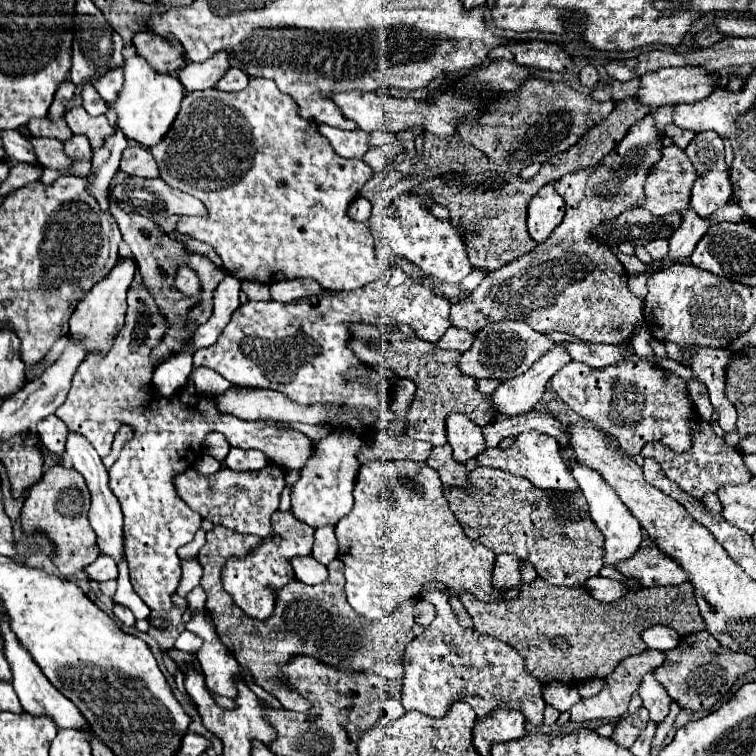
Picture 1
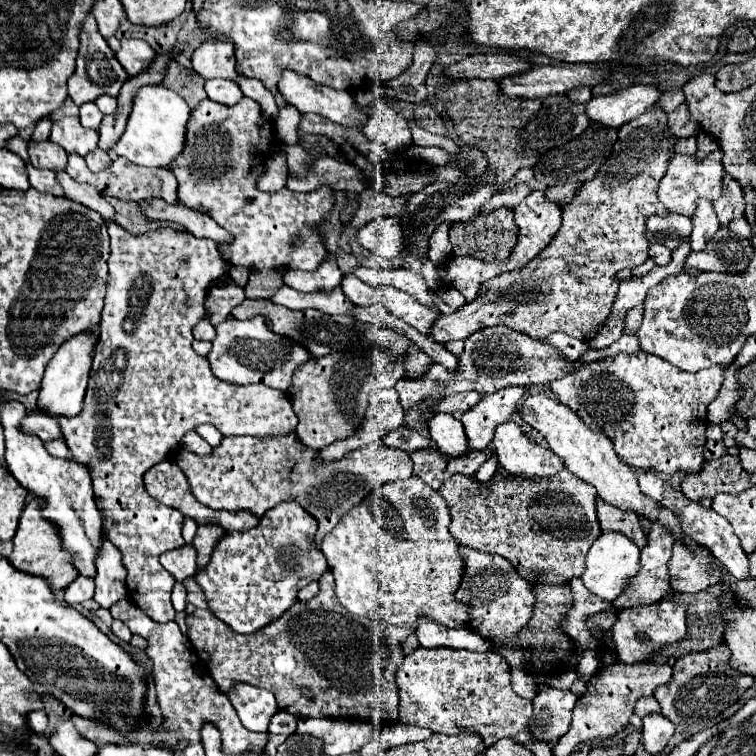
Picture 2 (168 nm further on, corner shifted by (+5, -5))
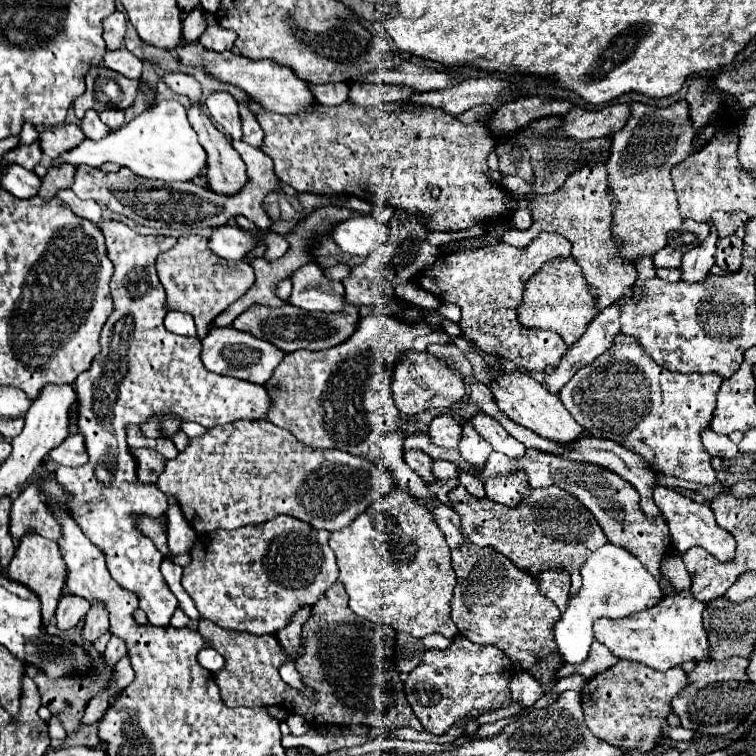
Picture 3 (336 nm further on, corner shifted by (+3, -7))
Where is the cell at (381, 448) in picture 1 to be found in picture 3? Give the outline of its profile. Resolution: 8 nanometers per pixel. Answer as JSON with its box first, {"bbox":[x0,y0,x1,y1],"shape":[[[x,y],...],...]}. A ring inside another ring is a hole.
{"bbox":[157,421,395,533],"shape":[[[235,421],[233,425],[209,429],[199,439],[191,439],[185,451],[167,461],[157,487],[165,495],[177,497],[187,523],[197,533],[265,523],[275,515],[291,515],[315,529],[339,531],[373,505],[373,501],[387,495],[395,487],[395,481],[389,471],[365,455],[343,453],[339,449],[313,449],[271,421]]]}

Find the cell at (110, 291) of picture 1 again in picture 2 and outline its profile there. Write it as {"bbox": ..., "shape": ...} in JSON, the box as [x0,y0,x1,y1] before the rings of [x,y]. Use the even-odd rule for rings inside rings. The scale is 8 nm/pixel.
{"bbox":[35,333,97,417],"shape":[[[89,333],[89,335],[69,337],[59,347],[59,351],[49,361],[43,381],[41,381],[37,407],[35,407],[39,413],[47,413],[51,417],[71,417],[81,411],[83,395],[87,389],[89,371],[91,371],[91,355],[95,351],[95,345],[97,345],[97,337],[95,337],[95,333]]]}

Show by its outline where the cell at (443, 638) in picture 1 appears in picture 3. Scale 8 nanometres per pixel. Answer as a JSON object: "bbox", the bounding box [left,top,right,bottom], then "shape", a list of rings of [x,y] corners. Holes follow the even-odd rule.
{"bbox":[405,635,513,735],"shape":[[[455,635],[451,647],[443,651],[425,651],[421,663],[405,679],[405,695],[423,729],[433,735],[443,735],[455,723],[463,721],[473,709],[483,709],[485,713],[491,713],[509,707],[511,679],[513,663],[499,647],[475,645],[461,635]]]}

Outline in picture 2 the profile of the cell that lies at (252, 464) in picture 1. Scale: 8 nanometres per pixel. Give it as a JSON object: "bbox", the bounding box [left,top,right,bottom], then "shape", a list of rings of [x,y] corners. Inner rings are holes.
{"bbox":[195,423,222,447],"shape":[[[209,423],[199,425],[195,428],[195,432],[204,438],[212,447],[219,445],[222,439],[221,433],[215,426]]]}

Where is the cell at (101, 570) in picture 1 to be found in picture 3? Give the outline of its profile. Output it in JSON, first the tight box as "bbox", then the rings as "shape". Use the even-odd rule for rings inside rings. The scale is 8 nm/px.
{"bbox":[55,593,89,631],"shape":[[[71,593],[61,597],[57,613],[55,613],[57,627],[63,629],[63,631],[75,627],[79,623],[79,619],[85,617],[87,611],[89,611],[89,601],[85,601],[83,597],[77,597],[77,595],[71,595]]]}

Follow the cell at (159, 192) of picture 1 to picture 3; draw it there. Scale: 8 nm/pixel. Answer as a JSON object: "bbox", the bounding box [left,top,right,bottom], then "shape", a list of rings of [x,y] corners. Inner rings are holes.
{"bbox":[209,225,253,261],"shape":[[[221,225],[209,237],[209,249],[227,261],[239,261],[253,249],[253,237],[235,225]]]}

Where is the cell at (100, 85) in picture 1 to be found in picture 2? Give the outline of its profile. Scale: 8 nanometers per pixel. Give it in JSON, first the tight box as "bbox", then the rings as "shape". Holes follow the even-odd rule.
{"bbox":[95,95,117,115],"shape":[[[101,95],[101,97],[95,101],[95,105],[99,107],[99,111],[101,111],[103,115],[111,115],[111,113],[115,111],[115,107],[117,107],[117,99],[115,99],[115,97],[109,97],[109,95]]]}

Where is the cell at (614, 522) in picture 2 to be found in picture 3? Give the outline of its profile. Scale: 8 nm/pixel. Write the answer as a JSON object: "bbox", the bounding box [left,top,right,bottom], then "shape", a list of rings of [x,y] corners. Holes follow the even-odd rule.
{"bbox":[403,433,673,595],"shape":[[[415,433],[415,435],[407,435],[405,441],[403,441],[403,449],[419,449],[419,451],[425,451],[429,457],[433,459],[447,459],[451,463],[455,463],[457,467],[461,467],[461,471],[465,473],[471,473],[473,477],[477,479],[483,479],[487,481],[489,477],[497,477],[497,475],[503,475],[503,477],[509,477],[517,471],[523,471],[527,475],[527,481],[531,487],[549,487],[549,485],[557,485],[557,487],[563,487],[563,489],[569,489],[569,493],[573,497],[577,497],[597,519],[597,523],[601,525],[605,537],[611,541],[611,543],[617,543],[619,547],[625,547],[629,553],[633,553],[641,563],[643,567],[655,577],[659,579],[661,587],[667,589],[663,591],[665,595],[673,595],[673,589],[671,585],[663,579],[661,571],[659,571],[659,563],[663,559],[663,555],[671,549],[671,541],[669,541],[669,527],[665,525],[665,519],[659,517],[659,519],[647,519],[641,509],[639,509],[639,493],[637,489],[617,477],[617,473],[609,471],[609,469],[601,469],[599,465],[589,465],[589,463],[579,463],[579,461],[571,461],[571,459],[563,459],[563,457],[557,457],[553,453],[541,453],[537,449],[527,449],[527,455],[521,457],[521,459],[509,459],[497,451],[493,451],[489,455],[489,459],[485,461],[483,467],[475,467],[467,461],[463,461],[463,457],[455,451],[447,451],[447,449],[439,449],[437,445],[433,445],[431,437],[427,433]]]}

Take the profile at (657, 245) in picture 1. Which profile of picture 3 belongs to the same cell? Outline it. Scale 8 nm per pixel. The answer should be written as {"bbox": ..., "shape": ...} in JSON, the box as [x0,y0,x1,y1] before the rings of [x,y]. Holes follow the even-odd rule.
{"bbox":[653,247,681,267],"shape":[[[665,247],[665,249],[661,249],[661,251],[657,251],[655,255],[653,255],[653,263],[655,263],[655,267],[679,267],[681,265],[681,253],[677,253],[675,249],[671,249],[671,247]]]}

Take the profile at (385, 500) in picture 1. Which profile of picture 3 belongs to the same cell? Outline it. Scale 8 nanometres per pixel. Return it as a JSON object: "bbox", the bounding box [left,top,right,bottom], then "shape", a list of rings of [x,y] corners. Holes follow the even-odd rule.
{"bbox":[329,487,459,639],"shape":[[[397,487],[389,495],[381,497],[349,527],[333,531],[329,537],[329,545],[337,555],[339,581],[345,585],[345,591],[349,595],[349,607],[353,613],[375,623],[391,625],[395,631],[403,631],[413,637],[441,633],[443,637],[451,639],[459,633],[457,625],[449,615],[449,603],[455,587],[449,545],[445,543],[445,535],[437,527],[431,509],[425,503],[421,505],[421,501],[409,489]]]}

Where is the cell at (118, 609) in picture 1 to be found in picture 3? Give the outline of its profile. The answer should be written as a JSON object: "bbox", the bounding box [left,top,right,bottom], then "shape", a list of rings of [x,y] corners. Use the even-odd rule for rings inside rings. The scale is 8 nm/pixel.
{"bbox":[105,635,127,665],"shape":[[[113,635],[113,637],[109,639],[109,643],[107,643],[107,649],[105,649],[105,659],[107,659],[107,663],[109,663],[109,665],[115,665],[125,653],[127,653],[125,641],[121,641],[119,637]]]}

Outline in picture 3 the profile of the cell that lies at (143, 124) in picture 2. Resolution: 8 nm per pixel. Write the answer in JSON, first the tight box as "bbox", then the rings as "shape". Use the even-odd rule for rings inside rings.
{"bbox":[53,101,207,181],"shape":[[[161,101],[151,107],[147,107],[141,115],[137,115],[133,121],[125,123],[123,127],[111,131],[107,137],[93,141],[85,139],[77,149],[71,149],[65,153],[65,157],[59,157],[53,163],[71,163],[71,165],[93,165],[99,167],[105,161],[125,165],[133,173],[141,177],[161,179],[161,181],[193,181],[201,175],[205,169],[207,153],[197,141],[197,133],[193,131],[187,109],[179,101]]]}

